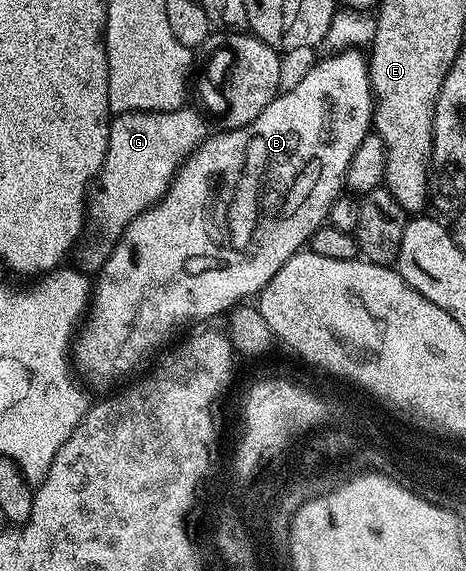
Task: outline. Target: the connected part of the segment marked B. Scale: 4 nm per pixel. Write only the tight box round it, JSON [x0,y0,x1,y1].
[78,49,374,379]

